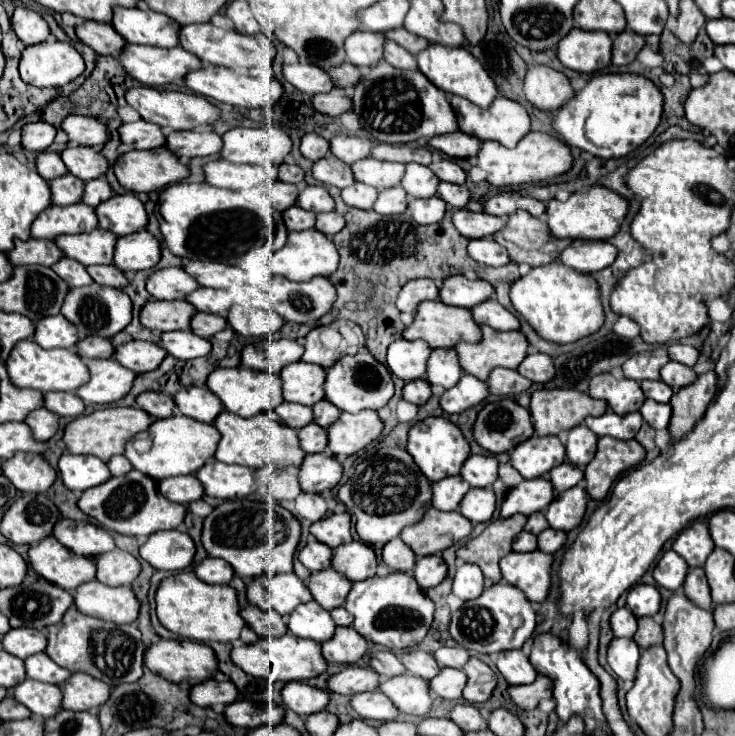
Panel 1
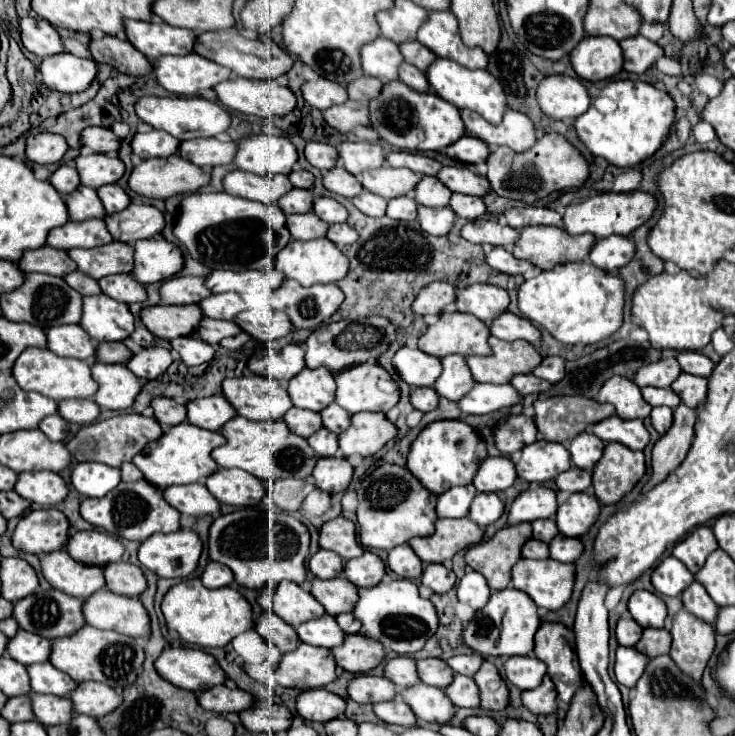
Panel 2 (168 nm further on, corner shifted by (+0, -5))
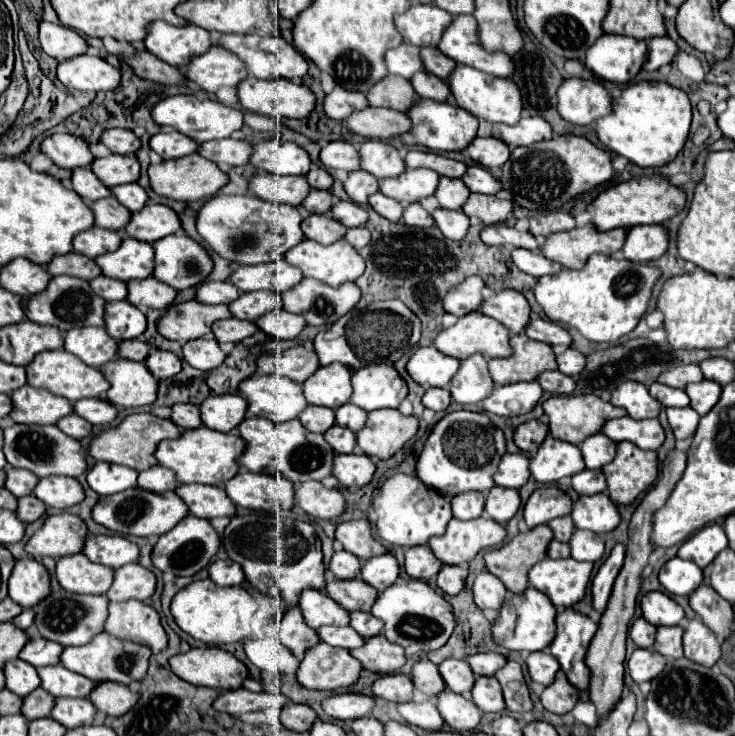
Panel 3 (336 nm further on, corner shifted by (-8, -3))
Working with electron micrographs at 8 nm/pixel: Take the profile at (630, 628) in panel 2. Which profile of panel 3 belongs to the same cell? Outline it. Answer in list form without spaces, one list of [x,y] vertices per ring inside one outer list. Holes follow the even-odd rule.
[[[638,617],[630,627],[630,637],[638,647],[650,649],[652,643],[654,643],[654,637],[656,637],[656,627],[650,625],[646,619]]]

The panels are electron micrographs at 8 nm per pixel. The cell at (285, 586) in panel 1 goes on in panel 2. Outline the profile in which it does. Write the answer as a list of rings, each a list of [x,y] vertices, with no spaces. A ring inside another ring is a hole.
[[[282,581],[272,595],[272,601],[274,611],[292,627],[298,627],[326,613],[326,609],[308,591],[292,581]]]

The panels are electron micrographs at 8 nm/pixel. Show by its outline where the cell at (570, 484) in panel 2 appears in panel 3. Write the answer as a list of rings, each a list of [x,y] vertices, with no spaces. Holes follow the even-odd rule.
[[[584,469],[572,477],[572,487],[578,495],[592,495],[606,491],[606,479],[602,471]]]

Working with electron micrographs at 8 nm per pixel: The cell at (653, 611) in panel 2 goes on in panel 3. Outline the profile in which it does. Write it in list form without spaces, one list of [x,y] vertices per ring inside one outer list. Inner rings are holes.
[[[662,591],[646,593],[640,601],[640,607],[642,607],[642,617],[656,627],[678,625],[684,617],[682,607]]]

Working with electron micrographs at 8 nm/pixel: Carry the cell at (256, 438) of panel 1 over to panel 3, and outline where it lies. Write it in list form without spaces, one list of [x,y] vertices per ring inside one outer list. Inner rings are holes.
[[[247,409],[244,421],[238,425],[238,431],[240,431],[240,437],[246,441],[246,449],[236,461],[238,465],[246,467],[252,473],[282,475],[298,483],[298,481],[310,481],[310,479],[322,481],[332,471],[332,459],[334,459],[332,447],[328,447],[322,435],[306,431],[298,419],[278,425],[278,423],[272,423],[270,419],[250,415]]]

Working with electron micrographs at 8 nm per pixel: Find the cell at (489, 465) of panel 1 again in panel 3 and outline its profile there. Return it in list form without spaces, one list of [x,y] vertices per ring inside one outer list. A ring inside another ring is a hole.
[[[506,453],[494,473],[494,483],[500,487],[512,487],[512,489],[520,489],[530,477],[528,471],[528,457],[516,453]]]

